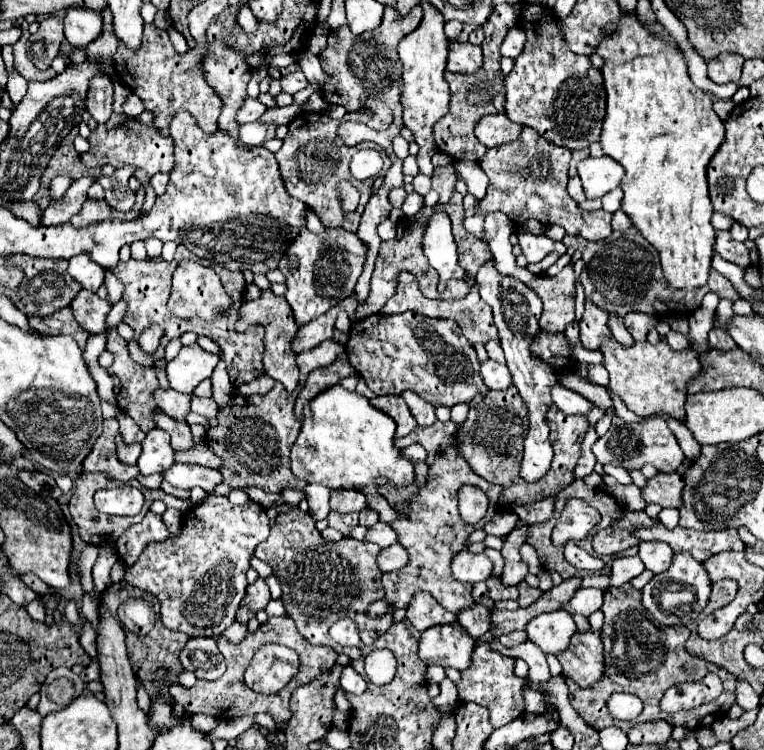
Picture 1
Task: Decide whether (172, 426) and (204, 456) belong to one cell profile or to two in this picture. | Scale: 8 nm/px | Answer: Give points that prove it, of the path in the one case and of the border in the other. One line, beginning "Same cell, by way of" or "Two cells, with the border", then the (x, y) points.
Two cells, with the border (175, 451), (188, 451), (189, 449), (192, 449), (195, 444)

